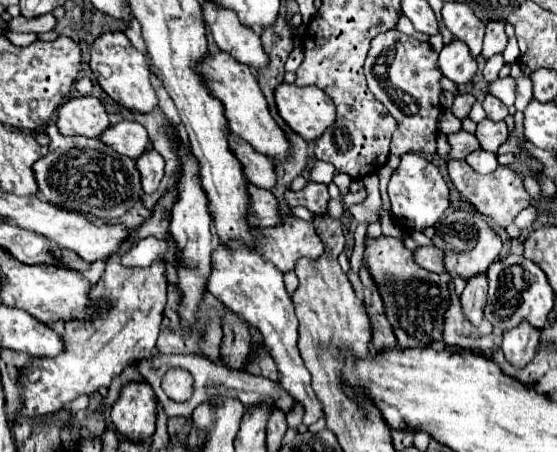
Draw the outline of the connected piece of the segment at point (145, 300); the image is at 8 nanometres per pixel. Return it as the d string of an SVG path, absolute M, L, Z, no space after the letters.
M108 260L106 270L98 284L94 286L94 298L108 296L110 306L106 314L98 314L98 318L90 318L90 322L74 320L66 322L66 350L62 356L56 358L40 358L38 368L40 376L38 380L22 380L22 402L24 402L24 414L30 418L40 418L46 414L54 414L60 408L64 408L68 402L72 402L80 394L92 394L100 386L110 386L112 378L118 376L134 358L150 358L152 350L156 346L156 338L160 334L160 322L166 306L166 292L168 292L168 278L166 278L166 262L156 260L148 268L128 268L122 266L118 260Z

